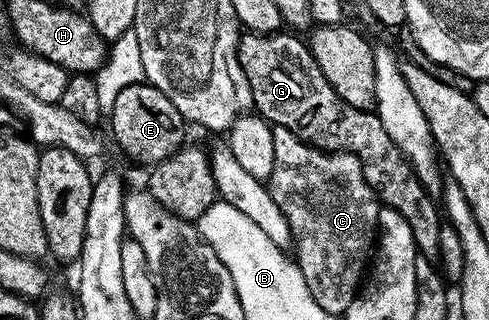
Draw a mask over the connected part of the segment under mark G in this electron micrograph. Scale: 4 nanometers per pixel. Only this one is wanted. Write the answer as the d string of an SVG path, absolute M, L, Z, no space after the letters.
M246 33L239 38L238 56L252 89L253 110L274 127L288 129L309 147L348 151L356 156L379 204L396 209L396 213L408 221L419 255L437 260L444 219L435 196L429 195L409 161L396 149L392 137L384 133L384 125L380 125L377 114L356 109L340 98L336 89L328 85L324 73L320 73L320 65L316 65L309 46L297 38L301 39L294 33Z

